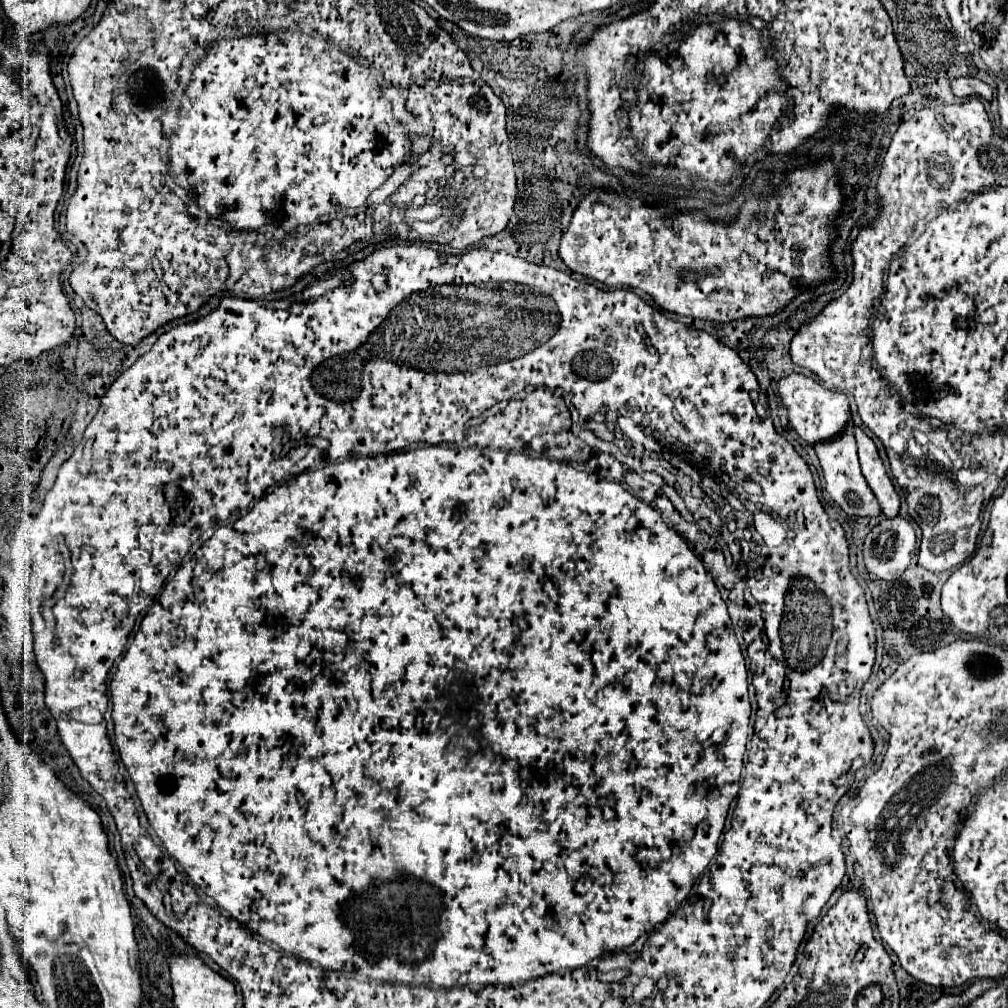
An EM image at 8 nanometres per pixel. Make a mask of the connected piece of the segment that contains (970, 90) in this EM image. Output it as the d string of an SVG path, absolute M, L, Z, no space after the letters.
M966 76L966 78L956 78L952 82L952 94L958 96L958 98L968 98L968 96L982 96L986 100L992 100L992 88L978 80L978 78L972 78L972 76Z

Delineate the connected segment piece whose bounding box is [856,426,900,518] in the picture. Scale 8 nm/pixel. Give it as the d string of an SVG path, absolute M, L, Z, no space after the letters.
M856 426L856 442L858 442L862 474L870 486L870 490L878 498L882 514L888 518L896 516L900 510L900 498L892 486L892 480L886 474L886 468L878 456L878 448L876 448L874 440L860 426Z

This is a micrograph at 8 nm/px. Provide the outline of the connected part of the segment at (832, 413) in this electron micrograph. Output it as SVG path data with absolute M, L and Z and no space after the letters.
M788 374L788 376L782 376L778 380L778 392L780 392L782 404L788 410L790 426L808 444L816 444L820 440L832 438L834 434L838 434L838 430L842 428L842 424L846 424L850 420L850 406L848 406L846 394L834 392L834 390L826 390L818 382L814 382L812 378L804 376L804 374Z

